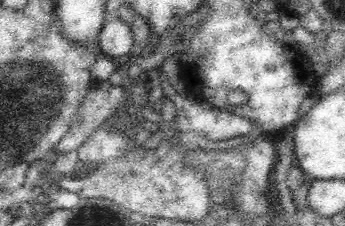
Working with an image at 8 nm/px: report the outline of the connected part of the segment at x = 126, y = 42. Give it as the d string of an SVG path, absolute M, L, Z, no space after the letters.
M120 18L105 20L95 46L99 54L120 61L123 55L128 55L136 47L131 26Z

